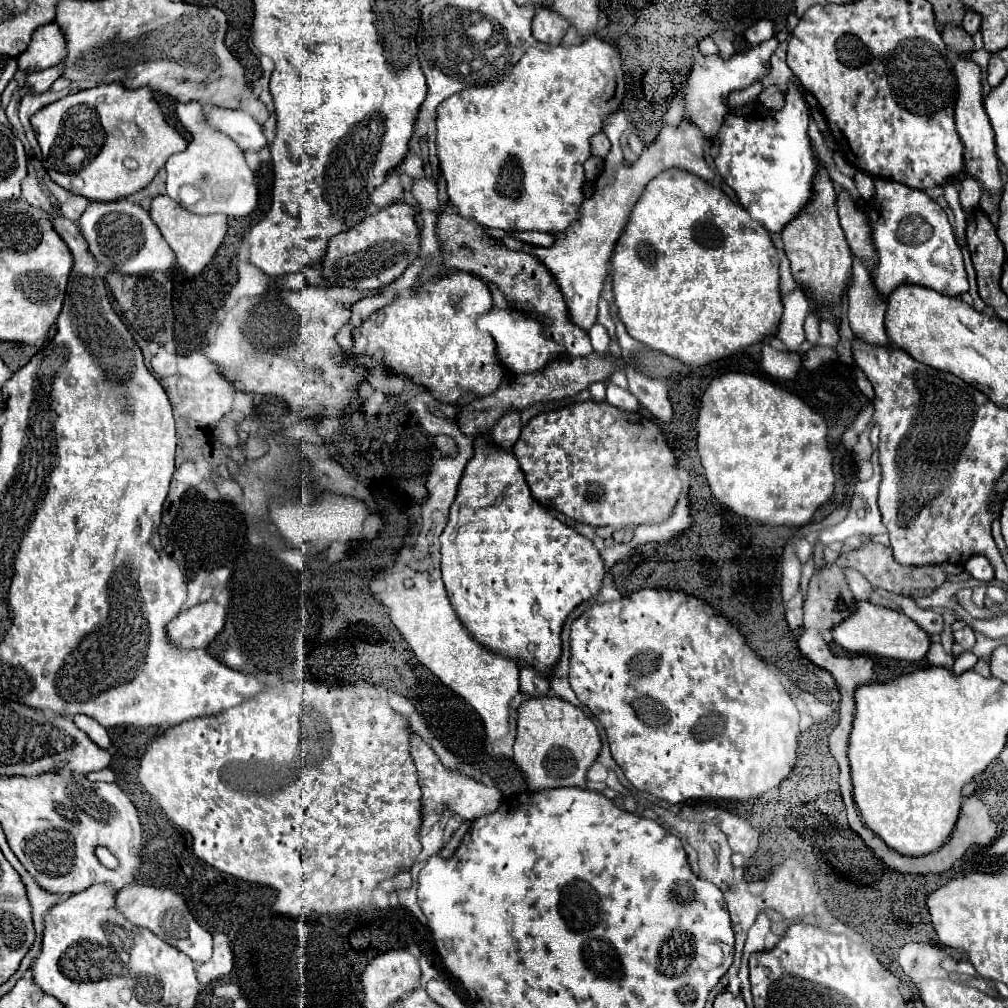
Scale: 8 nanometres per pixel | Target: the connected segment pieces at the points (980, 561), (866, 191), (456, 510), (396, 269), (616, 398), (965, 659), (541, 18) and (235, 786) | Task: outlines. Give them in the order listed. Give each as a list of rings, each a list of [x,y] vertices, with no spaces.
[[[971,556],[967,562],[965,562],[965,570],[977,578],[977,580],[983,580],[983,582],[989,582],[993,578],[993,566],[989,564],[989,560],[985,556]]]
[[[857,170],[855,176],[853,176],[853,182],[855,182],[855,186],[857,186],[857,190],[859,190],[859,194],[861,194],[863,200],[871,200],[873,198],[875,188],[873,188],[873,178],[869,174]]]
[[[487,434],[475,436],[475,454],[465,466],[447,528],[441,534],[441,556],[449,600],[473,638],[489,650],[535,666],[545,674],[553,670],[561,656],[559,634],[567,614],[583,600],[593,598],[605,578],[603,560],[591,540],[553,518],[533,498],[519,460],[511,450],[499,448]]]
[[[397,202],[391,204],[361,224],[357,224],[349,232],[341,232],[329,240],[327,256],[323,260],[325,278],[335,286],[349,286],[359,290],[379,288],[397,280],[405,268],[419,258],[421,252],[421,238],[419,226],[415,222],[415,210],[411,204]]]
[[[611,380],[605,382],[607,386],[607,402],[621,408],[621,410],[627,410],[627,412],[637,412],[639,410],[639,402],[633,394],[629,394],[629,390],[623,390],[615,384],[611,384]]]
[[[963,652],[961,656],[957,656],[955,658],[955,664],[953,664],[953,674],[963,674],[965,670],[969,670],[969,668],[973,668],[975,664],[977,664],[977,656],[973,654],[973,652]]]
[[[537,8],[531,32],[539,42],[549,44],[549,46],[557,46],[557,44],[561,44],[561,38],[565,36],[567,28],[569,28],[569,22],[561,16],[557,16],[557,12]]]
[[[283,682],[279,686],[267,686],[261,690],[261,694],[255,694],[251,700],[245,700],[241,706],[233,706],[217,716],[203,716],[203,718],[193,718],[193,720],[187,720],[187,722],[181,722],[169,730],[165,730],[143,754],[141,758],[141,766],[139,766],[139,776],[141,776],[141,784],[145,786],[145,790],[159,802],[159,806],[163,808],[163,812],[167,814],[167,818],[187,830],[191,836],[193,836],[193,852],[197,858],[201,858],[203,862],[207,862],[209,866],[225,872],[225,874],[231,874],[235,878],[241,878],[241,880],[247,880],[247,882],[259,882],[259,884],[265,884],[265,886],[271,886],[275,888],[277,892],[277,900],[275,900],[275,910],[279,914],[291,914],[291,916],[307,916],[311,912],[317,912],[317,914],[347,914],[347,912],[353,912],[353,910],[361,910],[365,908],[369,902],[371,902],[371,892],[385,880],[385,878],[393,878],[395,874],[399,874],[403,868],[411,868],[415,858],[419,856],[421,852],[421,824],[423,824],[423,818],[421,818],[421,788],[419,788],[419,782],[417,782],[417,768],[415,768],[415,762],[411,758],[411,744],[409,744],[409,736],[411,736],[411,724],[409,720],[395,712],[391,706],[389,706],[389,696],[383,688],[375,688],[375,686],[369,686],[369,692],[367,688],[359,688],[357,684],[349,684],[349,686],[325,686],[325,684],[313,684],[313,682]]]

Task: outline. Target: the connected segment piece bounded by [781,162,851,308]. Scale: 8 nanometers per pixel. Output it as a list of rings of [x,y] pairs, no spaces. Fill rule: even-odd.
[[[823,162],[817,164],[817,178],[813,178],[813,202],[809,202],[809,206],[805,206],[805,210],[801,210],[801,214],[793,218],[789,226],[785,226],[781,238],[795,280],[807,288],[807,296],[811,300],[831,308],[839,304],[851,276],[851,248],[839,224],[835,186]]]

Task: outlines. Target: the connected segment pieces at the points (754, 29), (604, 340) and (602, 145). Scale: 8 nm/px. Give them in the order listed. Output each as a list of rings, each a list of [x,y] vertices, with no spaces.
[[[761,20],[761,22],[757,22],[745,30],[745,42],[749,46],[757,46],[757,44],[769,40],[771,36],[775,36],[771,20]]]
[[[595,324],[595,326],[589,330],[589,338],[591,338],[593,348],[595,348],[599,354],[609,352],[609,336],[607,336],[607,330],[605,330],[601,324]]]
[[[599,132],[599,134],[595,134],[591,138],[591,152],[593,152],[593,156],[601,156],[601,158],[607,156],[607,152],[609,152],[609,140],[607,140],[607,136],[603,132]]]

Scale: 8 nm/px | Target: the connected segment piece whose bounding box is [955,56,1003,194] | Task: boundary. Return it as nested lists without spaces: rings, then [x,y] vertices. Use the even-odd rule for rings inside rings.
[[[959,56],[955,62],[955,72],[957,72],[957,84],[959,84],[959,96],[957,96],[957,104],[955,104],[955,122],[957,122],[957,132],[961,136],[961,142],[965,146],[967,172],[981,182],[983,190],[997,194],[1003,184],[999,178],[999,158],[995,154],[995,134],[993,134],[991,122],[987,118],[987,112],[983,108],[981,68],[973,60]]]

